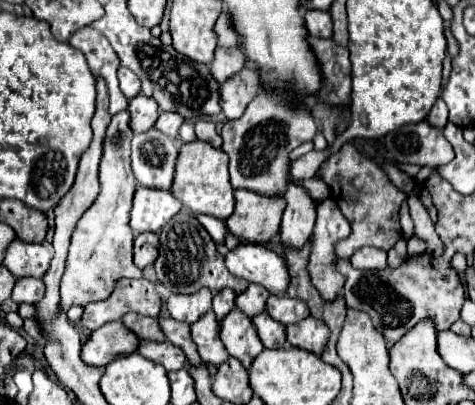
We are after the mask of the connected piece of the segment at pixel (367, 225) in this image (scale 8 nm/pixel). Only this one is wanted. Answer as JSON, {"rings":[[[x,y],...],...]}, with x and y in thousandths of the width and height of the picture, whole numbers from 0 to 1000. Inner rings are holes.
{"rings":[[[724,353],[712,378],[695,383],[691,398],[678,402],[669,427],[678,447],[695,462],[703,496],[712,501],[720,531],[737,546],[737,560],[741,560],[737,585],[720,590],[703,610],[703,625],[712,640],[737,640],[737,630],[749,615],[771,605],[817,620],[838,590],[846,590],[838,516],[842,516],[842,501],[855,491],[855,481],[817,447],[808,422],[783,393],[754,378],[745,358]]]}

